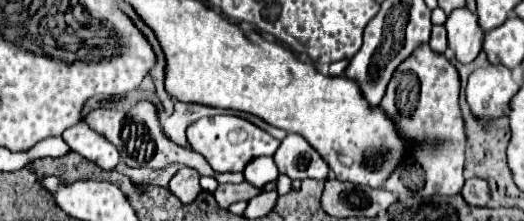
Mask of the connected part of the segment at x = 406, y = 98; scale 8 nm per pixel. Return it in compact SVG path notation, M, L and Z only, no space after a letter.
M429 43L419 45L419 49L395 69L385 97L381 101L383 109L395 119L399 131L419 141L419 149L395 169L387 179L385 189L401 197L421 195L457 195L463 189L463 161L465 161L465 131L459 109L459 73L451 61L435 53Z

